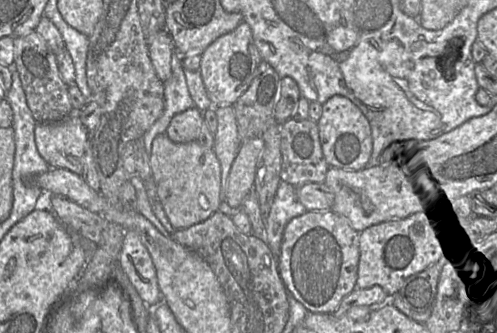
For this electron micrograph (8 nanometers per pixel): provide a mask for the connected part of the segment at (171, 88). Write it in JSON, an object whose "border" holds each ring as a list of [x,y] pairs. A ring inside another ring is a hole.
{"border":[[[173,51],[171,58],[171,77],[163,82],[164,86],[164,110],[162,115],[145,132],[143,141],[148,155],[152,150],[153,139],[160,134],[165,133],[171,119],[174,115],[181,113],[189,108],[194,108],[195,103],[192,100],[182,67],[182,56]]]}

